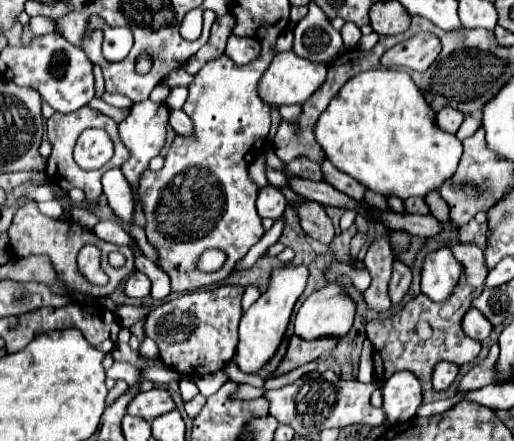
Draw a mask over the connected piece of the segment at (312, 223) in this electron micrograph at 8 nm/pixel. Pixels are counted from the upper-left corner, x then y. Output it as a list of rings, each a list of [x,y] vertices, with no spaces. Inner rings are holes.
[[[303,199],[303,201],[297,201],[297,203],[289,203],[289,205],[297,211],[301,227],[303,227],[303,231],[307,235],[311,235],[313,239],[319,239],[323,243],[331,243],[333,241],[333,235],[335,235],[333,233],[333,223],[327,217],[327,213],[325,213],[321,203]]]

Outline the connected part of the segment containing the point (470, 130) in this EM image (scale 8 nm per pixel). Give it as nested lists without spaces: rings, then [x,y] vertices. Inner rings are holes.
[[[467,115],[465,119],[463,119],[463,123],[461,123],[461,127],[459,127],[459,131],[457,131],[457,137],[463,141],[463,139],[467,139],[467,137],[471,137],[475,131],[477,131],[477,127],[479,127],[479,123],[481,123],[481,119],[477,119],[477,117],[471,117],[471,115]]]

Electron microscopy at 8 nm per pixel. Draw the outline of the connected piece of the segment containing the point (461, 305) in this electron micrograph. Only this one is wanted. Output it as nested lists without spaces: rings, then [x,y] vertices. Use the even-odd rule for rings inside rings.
[[[473,243],[453,245],[451,251],[455,259],[463,265],[463,277],[459,279],[459,285],[451,295],[451,299],[447,299],[445,303],[433,303],[421,293],[393,317],[375,319],[367,323],[367,337],[371,339],[374,347],[376,380],[386,381],[397,371],[411,371],[423,383],[423,389],[429,389],[435,363],[449,361],[449,363],[465,365],[473,361],[473,345],[481,345],[481,343],[463,333],[461,319],[465,311],[471,307],[473,299],[479,297],[483,291],[487,265],[485,265],[483,251]]]

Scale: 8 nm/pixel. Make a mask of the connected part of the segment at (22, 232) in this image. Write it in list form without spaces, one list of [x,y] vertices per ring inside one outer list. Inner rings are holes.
[[[33,201],[27,203],[25,207],[21,207],[17,211],[17,215],[13,217],[13,223],[11,223],[11,227],[9,227],[7,233],[9,233],[11,251],[15,253],[17,259],[25,259],[25,257],[31,257],[31,255],[45,255],[45,257],[49,257],[49,261],[51,261],[51,265],[53,265],[53,269],[57,273],[57,279],[61,283],[65,283],[65,287],[69,291],[73,291],[73,293],[83,293],[83,295],[93,295],[93,297],[107,297],[107,295],[111,295],[135,271],[135,255],[133,255],[133,251],[129,247],[117,247],[117,245],[105,243],[99,237],[95,237],[95,233],[91,229],[79,225],[73,219],[51,219],[51,217],[45,217],[43,213],[39,213],[39,209],[37,209],[37,205]],[[85,245],[97,245],[103,251],[101,267],[109,275],[109,283],[105,287],[95,287],[95,285],[87,283],[79,275],[79,271],[77,271],[77,253]],[[111,251],[119,251],[119,253],[125,255],[125,259],[127,259],[125,267],[121,267],[121,269],[109,267],[105,255],[111,253]]]

